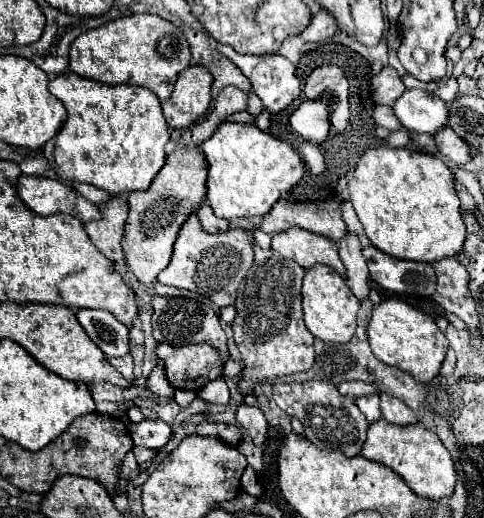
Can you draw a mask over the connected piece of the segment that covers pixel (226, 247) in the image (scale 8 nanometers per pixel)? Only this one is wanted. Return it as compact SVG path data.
M191 214L179 230L171 264L157 276L157 282L197 292L201 296L207 296L219 308L223 308L235 302L237 286L245 278L251 264L253 244L249 242L245 228L231 228L221 236L209 236L201 230L197 216Z

